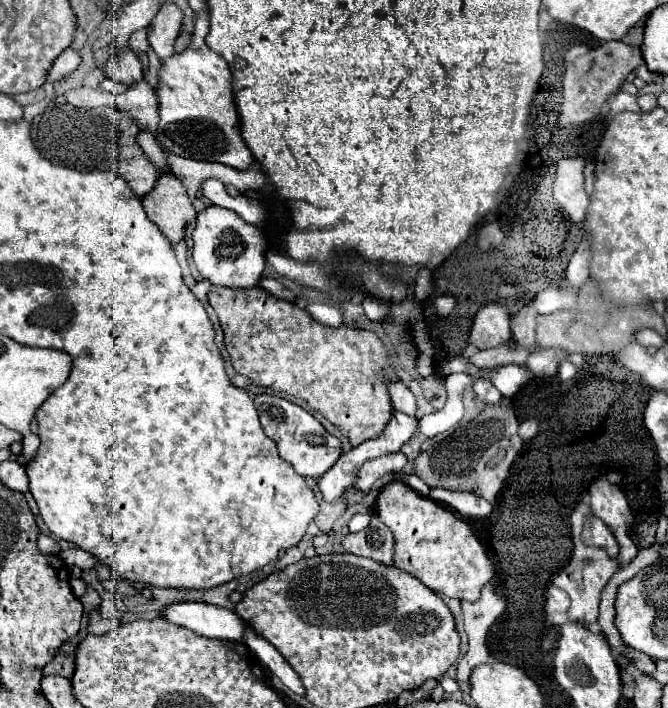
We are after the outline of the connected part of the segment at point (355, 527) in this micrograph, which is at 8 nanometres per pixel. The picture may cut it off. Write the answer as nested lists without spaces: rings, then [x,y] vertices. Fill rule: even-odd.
[[[356,513],[356,515],[350,519],[348,527],[350,527],[352,533],[364,531],[364,527],[368,527],[368,521],[370,521],[370,515],[368,515],[368,513]]]

